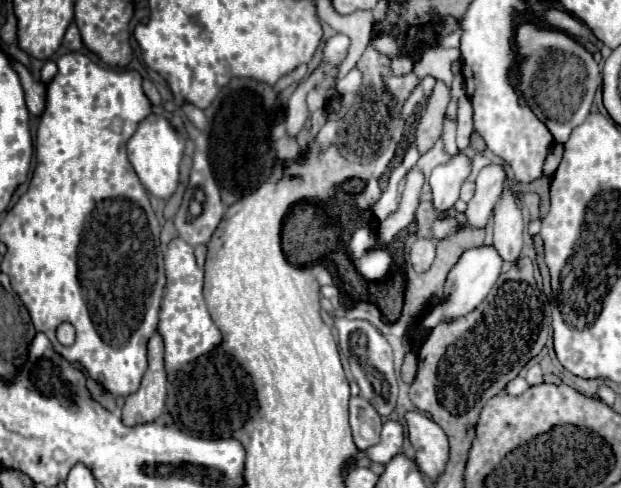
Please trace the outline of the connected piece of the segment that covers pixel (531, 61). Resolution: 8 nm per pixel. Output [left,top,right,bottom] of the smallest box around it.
[516,23,602,145]

